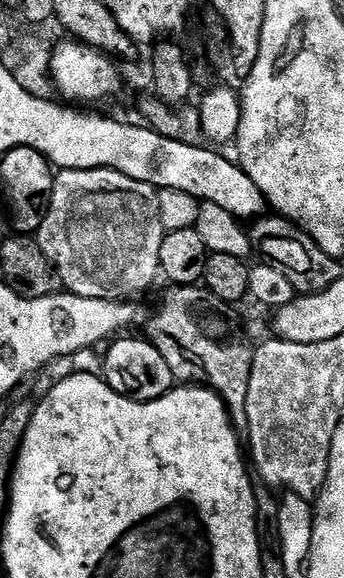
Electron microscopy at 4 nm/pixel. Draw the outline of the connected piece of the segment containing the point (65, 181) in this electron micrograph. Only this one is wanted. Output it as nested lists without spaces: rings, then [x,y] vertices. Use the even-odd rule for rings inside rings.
[[[62,170],[52,183],[52,197],[34,237],[44,255],[56,265],[63,289],[83,298],[118,302],[132,300],[161,277],[160,253],[165,236],[160,211],[160,191],[142,180],[130,180],[113,170]]]

